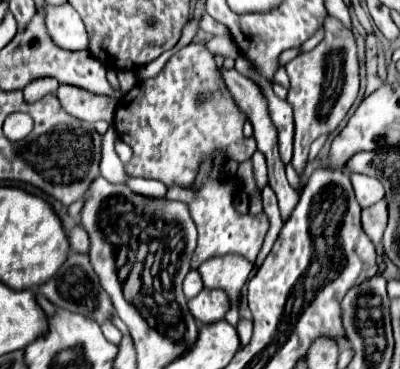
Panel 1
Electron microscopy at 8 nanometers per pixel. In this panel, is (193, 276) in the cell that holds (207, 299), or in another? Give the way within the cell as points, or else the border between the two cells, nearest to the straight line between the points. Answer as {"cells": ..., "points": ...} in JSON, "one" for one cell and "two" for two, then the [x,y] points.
{"cells":"two","points":[[187,299],[197,296],[204,288]]}

